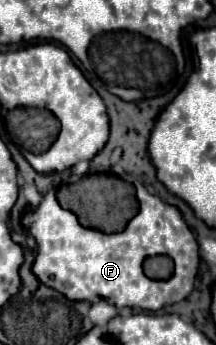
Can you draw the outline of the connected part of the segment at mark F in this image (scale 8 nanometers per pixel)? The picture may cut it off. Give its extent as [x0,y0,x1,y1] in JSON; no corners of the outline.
[21,181,199,311]

